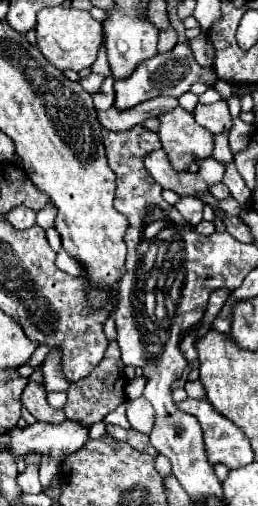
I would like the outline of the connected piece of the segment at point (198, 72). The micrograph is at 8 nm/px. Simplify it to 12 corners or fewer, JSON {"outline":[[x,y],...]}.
{"outline":[[190,45],[142,61],[114,83],[114,107],[212,87],[212,67],[198,65]]}

